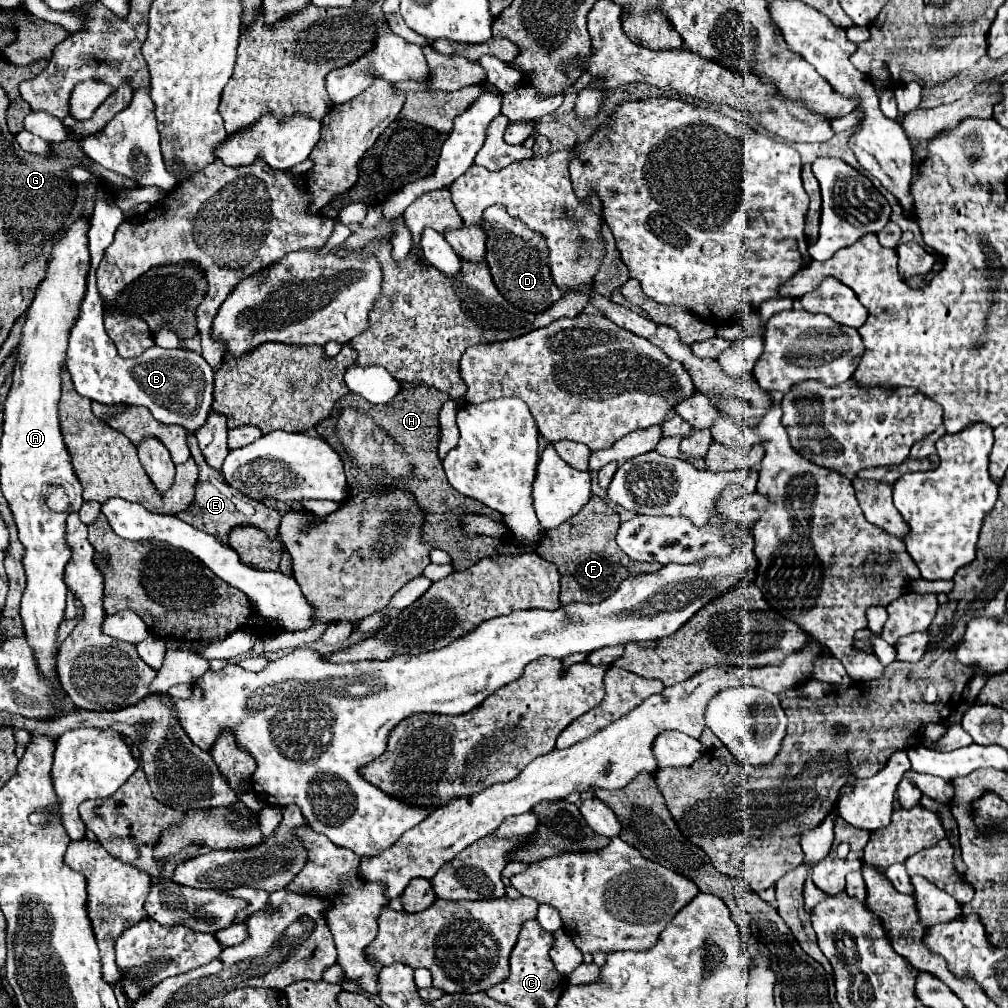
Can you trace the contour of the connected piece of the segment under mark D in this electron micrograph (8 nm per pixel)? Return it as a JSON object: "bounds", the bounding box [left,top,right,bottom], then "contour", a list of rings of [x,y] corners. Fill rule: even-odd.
{"bounds":[483,205,563,313],"contour":[[[491,205],[483,213],[483,225],[487,233],[487,253],[485,261],[491,269],[493,281],[499,289],[499,293],[511,301],[515,307],[529,311],[529,313],[541,313],[551,303],[559,301],[563,297],[563,291],[555,285],[551,271],[549,271],[549,249],[545,243],[545,237],[541,233],[531,231],[525,223],[511,217],[503,205]]]}

